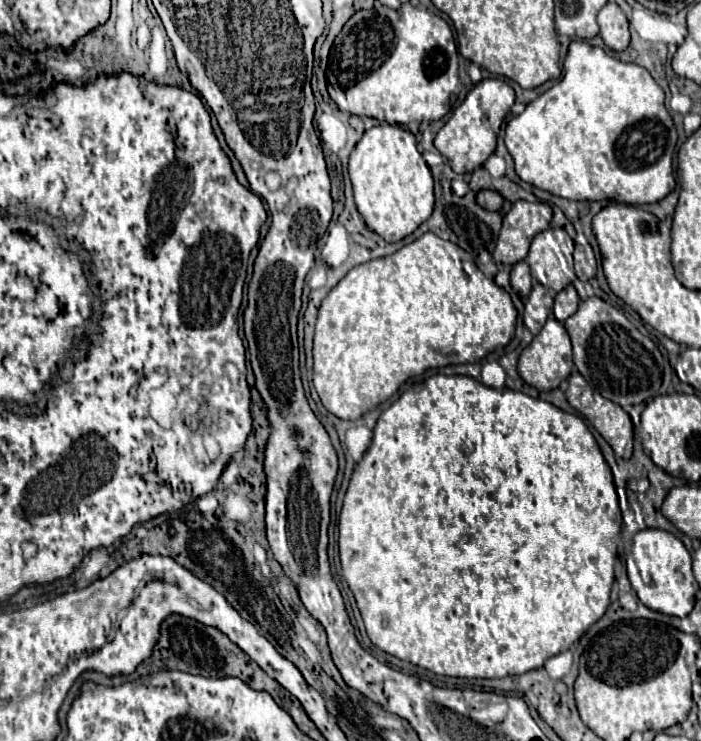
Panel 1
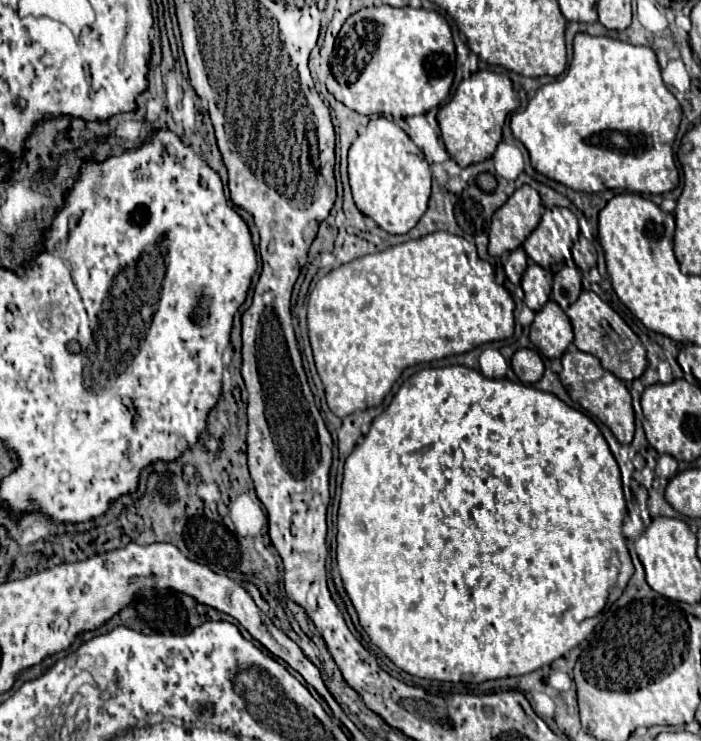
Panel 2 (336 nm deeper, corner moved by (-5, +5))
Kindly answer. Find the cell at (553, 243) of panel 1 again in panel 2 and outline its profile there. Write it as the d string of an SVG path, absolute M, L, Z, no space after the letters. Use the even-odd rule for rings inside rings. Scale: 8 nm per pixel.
M558 206L546 208L538 228L526 238L524 250L536 264L540 264L542 268L550 268L550 264L572 259L571 248L578 240L579 234L578 218L568 208Z

